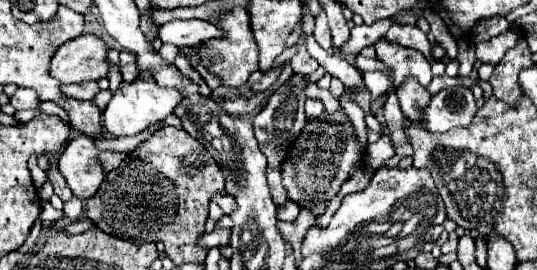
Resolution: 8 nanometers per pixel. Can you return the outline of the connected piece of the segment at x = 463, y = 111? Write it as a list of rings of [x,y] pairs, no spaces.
[[[467,87],[443,89],[431,97],[431,103],[423,111],[423,123],[431,133],[445,133],[455,127],[469,127],[475,117],[475,97]]]

